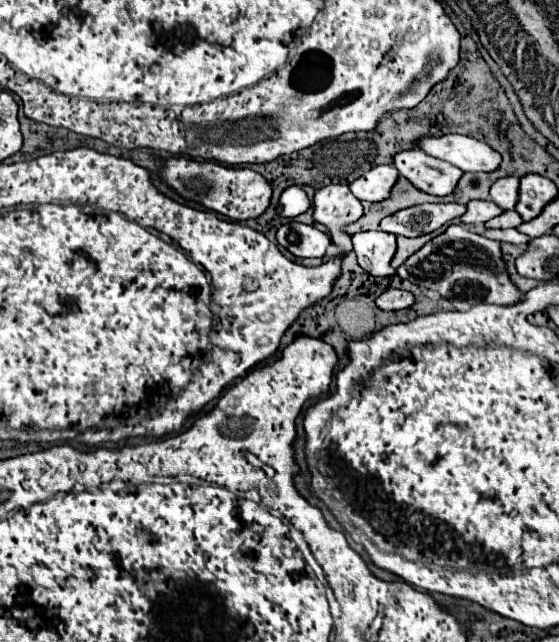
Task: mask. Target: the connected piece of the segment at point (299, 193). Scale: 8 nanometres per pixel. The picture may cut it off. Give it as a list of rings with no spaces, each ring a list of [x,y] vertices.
[[[289,186],[277,204],[277,214],[283,218],[297,218],[309,208],[309,198],[301,186]]]

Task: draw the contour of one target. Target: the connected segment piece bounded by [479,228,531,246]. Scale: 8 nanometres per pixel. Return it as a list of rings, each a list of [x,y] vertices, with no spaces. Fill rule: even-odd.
[[[479,228],[479,232],[485,236],[485,238],[491,238],[491,240],[499,240],[499,242],[511,242],[511,244],[529,244],[531,240],[521,234],[519,230],[489,230],[489,228]]]

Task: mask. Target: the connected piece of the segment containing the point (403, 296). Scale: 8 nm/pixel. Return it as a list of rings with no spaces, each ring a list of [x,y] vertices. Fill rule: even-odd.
[[[385,290],[377,300],[375,304],[381,308],[381,310],[405,310],[405,308],[411,308],[415,304],[415,296],[411,292],[405,292],[405,290]]]

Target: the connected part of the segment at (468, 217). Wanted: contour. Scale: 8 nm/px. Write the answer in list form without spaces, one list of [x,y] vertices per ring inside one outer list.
[[[471,200],[467,204],[467,212],[461,216],[463,224],[475,226],[475,224],[485,224],[489,218],[495,218],[503,214],[503,208],[499,208],[495,202],[489,200]]]

